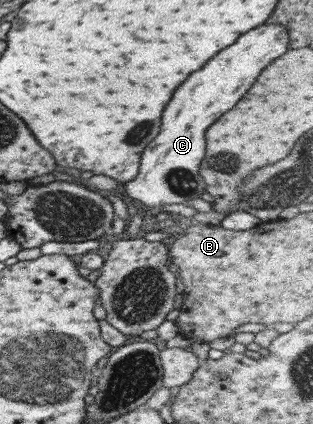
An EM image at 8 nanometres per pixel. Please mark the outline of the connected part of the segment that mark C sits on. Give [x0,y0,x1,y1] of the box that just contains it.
[124,25,288,209]

